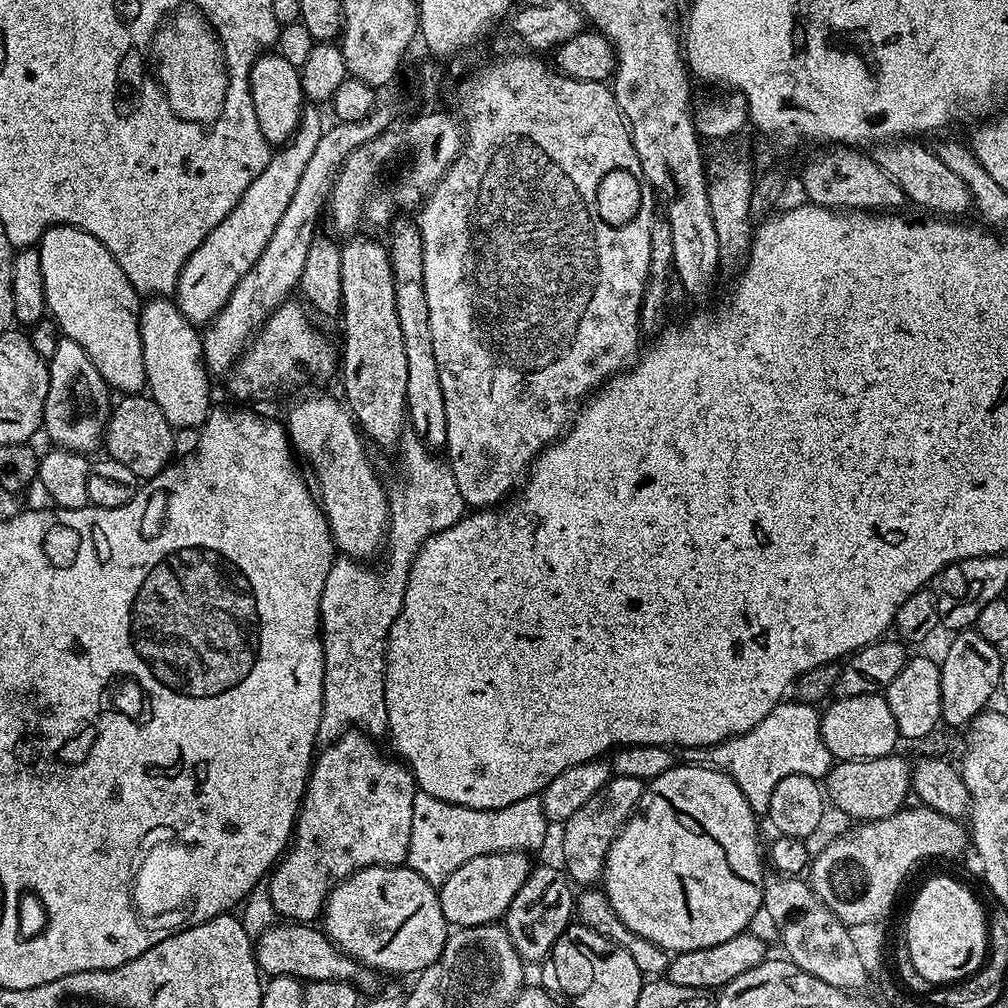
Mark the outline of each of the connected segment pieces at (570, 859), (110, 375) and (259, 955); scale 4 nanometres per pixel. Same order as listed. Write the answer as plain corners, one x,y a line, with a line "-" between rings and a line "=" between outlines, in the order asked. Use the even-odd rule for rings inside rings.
613,776
612,779
606,782
606,786
602,786
602,790
598,790
598,794
594,794
590,797
579,810
574,810
574,814
570,814
570,818
564,821
562,825
564,837
560,840
560,848
564,851
562,867
564,871
568,873
568,879
572,881
573,885
592,886
603,877
606,854
610,850
614,838
623,830
625,822
628,821
633,812
636,811
636,807
642,798
645,787
645,781
639,780
638,778
=
69,224
47,228
38,247
48,312
57,329
86,350
94,370
98,370
109,389
117,388
120,394
143,393
146,366
142,362
140,333
142,300
114,254
94,234
=
277,922
261,936
255,937
256,965
261,973
268,976
294,976
301,982
344,980
353,984
361,993
371,993
378,979
377,973
341,952
319,927
312,927
316,926
304,922

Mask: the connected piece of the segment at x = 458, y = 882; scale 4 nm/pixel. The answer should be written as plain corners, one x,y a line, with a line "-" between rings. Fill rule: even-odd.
495,852
482,854
478,858
470,858
466,866
458,866
446,882
439,885
442,914
449,925
456,928
473,928
479,924
495,924
508,911
510,902
514,902
514,894
522,890
522,882
526,882
534,864
522,852

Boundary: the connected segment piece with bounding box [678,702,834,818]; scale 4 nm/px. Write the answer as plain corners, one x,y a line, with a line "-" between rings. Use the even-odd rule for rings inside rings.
793,703
777,704
770,714
766,714
766,718
762,718
762,722
758,722
758,726
731,736
720,744
710,748
690,746
679,749
679,759
685,764
703,764
725,772
736,783
738,790
746,794
746,802
750,802
757,817
767,817
770,794
774,794
774,786
778,786
782,778
790,778
790,774
802,774
819,781
827,777
834,765
834,757
826,742
822,742
820,712
809,703

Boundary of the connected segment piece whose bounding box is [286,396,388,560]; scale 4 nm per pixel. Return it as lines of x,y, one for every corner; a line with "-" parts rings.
310,396
291,408
286,427
295,453
302,460
304,458
313,470
314,490
337,551
349,559
370,560
379,549
383,549
387,539
388,495
366,454
363,435
350,410
340,400
338,402
328,396

